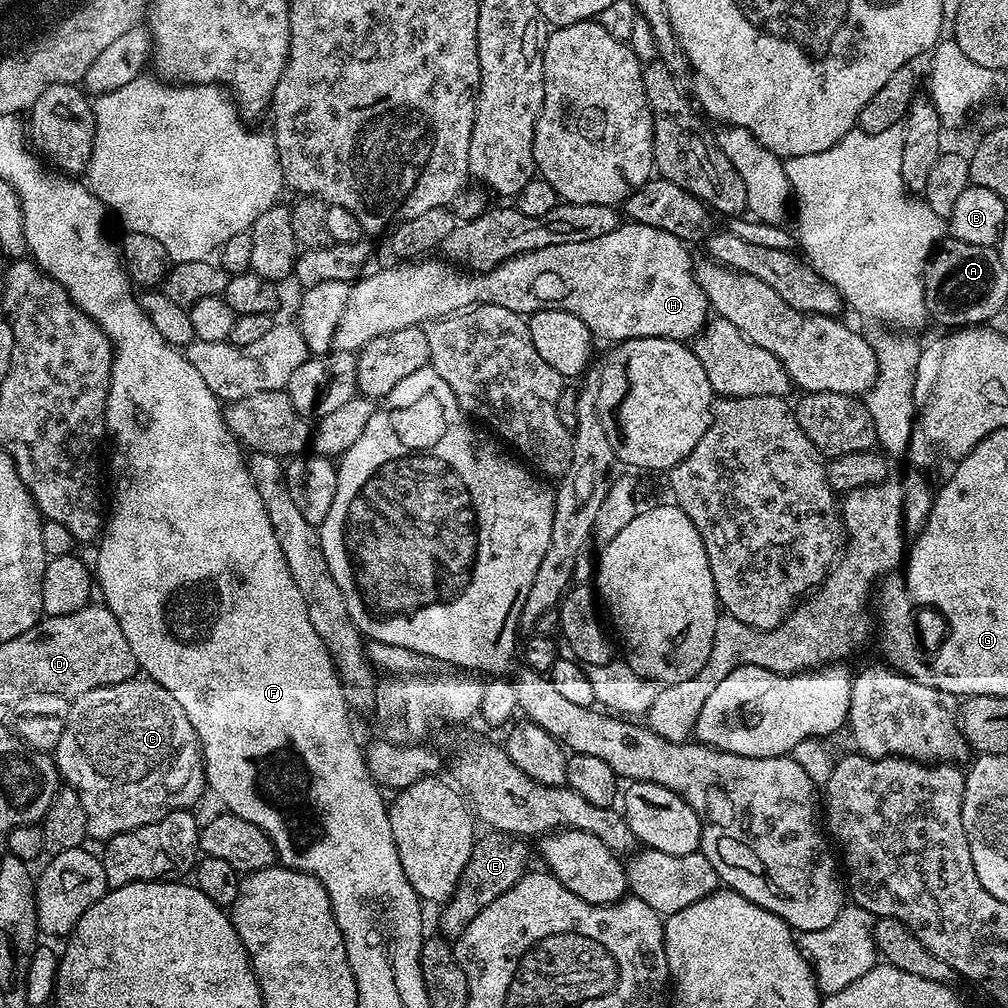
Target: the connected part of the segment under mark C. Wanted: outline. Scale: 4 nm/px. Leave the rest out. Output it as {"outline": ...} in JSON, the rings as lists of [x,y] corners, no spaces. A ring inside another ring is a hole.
{"outline":[[[133,678],[126,682],[118,682],[110,686],[102,686],[90,690],[90,694],[82,694],[71,701],[68,709],[68,722],[62,730],[62,738],[56,743],[54,749],[54,759],[57,768],[60,769],[61,777],[66,781],[67,787],[73,788],[82,802],[82,810],[86,810],[86,822],[88,823],[88,836],[91,839],[107,842],[112,836],[117,836],[123,832],[129,832],[142,826],[150,826],[171,812],[191,809],[192,803],[206,792],[206,781],[204,779],[204,753],[200,750],[200,739],[190,726],[190,718],[186,718],[186,710],[178,706],[178,701],[170,690],[158,686],[158,682],[147,678]]]}

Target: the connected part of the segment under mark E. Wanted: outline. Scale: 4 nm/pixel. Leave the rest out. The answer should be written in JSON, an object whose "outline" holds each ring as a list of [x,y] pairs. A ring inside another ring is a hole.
{"outline":[[[490,832],[488,836],[481,835],[474,843],[471,858],[467,862],[466,869],[459,876],[455,892],[443,905],[438,920],[437,931],[439,935],[450,942],[460,938],[466,927],[488,906],[494,902],[494,898],[501,897],[506,890],[521,879],[527,871],[528,850],[523,841],[514,839],[503,833]]]}

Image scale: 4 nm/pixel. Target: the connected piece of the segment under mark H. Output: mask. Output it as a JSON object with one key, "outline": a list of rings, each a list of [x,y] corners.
{"outline":[[[624,222],[621,223],[619,228],[610,230],[610,234],[602,234],[602,238],[594,238],[590,242],[566,242],[558,246],[546,246],[542,250],[534,250],[504,260],[497,268],[492,268],[488,272],[461,270],[444,258],[439,258],[440,260],[432,260],[436,258],[417,258],[411,262],[396,262],[393,268],[381,267],[380,272],[370,278],[362,278],[352,282],[322,282],[318,286],[307,289],[303,293],[305,296],[300,300],[298,327],[309,353],[356,352],[364,344],[370,342],[372,338],[378,338],[379,335],[390,334],[391,331],[402,330],[403,327],[412,325],[420,326],[425,322],[438,320],[441,316],[450,316],[454,312],[463,312],[475,308],[477,304],[493,304],[494,306],[506,306],[506,310],[514,310],[521,314],[531,314],[542,310],[566,310],[570,314],[574,314],[574,318],[581,320],[590,329],[597,341],[612,340],[611,342],[619,342],[621,340],[633,340],[634,338],[646,338],[647,336],[661,336],[667,340],[688,342],[700,333],[701,328],[704,327],[710,316],[710,305],[706,294],[700,289],[696,281],[694,260],[693,257],[688,257],[688,248],[689,245],[685,241],[679,240],[674,234],[666,234],[666,230],[658,230],[654,226],[646,226],[645,224]]]}

